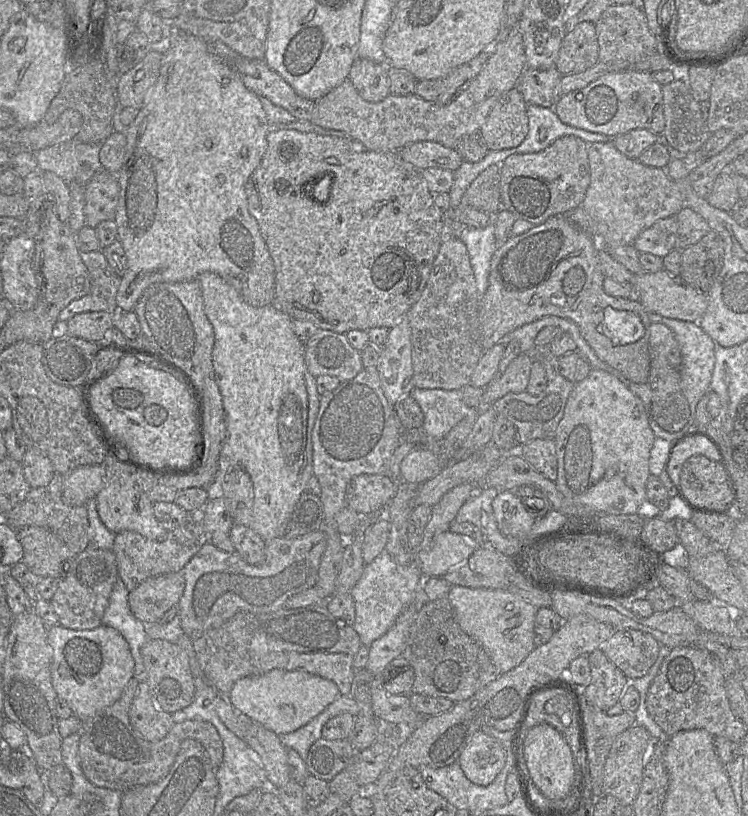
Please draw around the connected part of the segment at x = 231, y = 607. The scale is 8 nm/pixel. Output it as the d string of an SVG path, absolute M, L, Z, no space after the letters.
M323 531L264 541L266 557L260 565L250 565L236 551L224 552L209 541L185 565L185 589L177 604L184 634L193 640L207 630L222 626L241 611L262 614L285 609L289 597L316 585L327 544Z

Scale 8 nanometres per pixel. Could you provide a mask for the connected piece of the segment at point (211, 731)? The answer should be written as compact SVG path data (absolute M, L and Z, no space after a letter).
M132 677L126 685L120 698L112 705L100 710L93 717L83 721L81 726L81 737L79 744L80 764L87 779L99 787L105 787L118 791L153 784L163 779L173 766L179 752L181 743L185 739L195 739L204 747L214 768L218 768L223 761L223 741L213 724L202 720L186 720L174 723L168 734L157 742L151 742L142 738L131 726L129 711L136 696L138 685L143 678Z

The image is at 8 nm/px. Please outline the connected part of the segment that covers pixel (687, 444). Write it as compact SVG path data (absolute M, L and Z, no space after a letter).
M697 436L682 441L672 450L668 459L667 473L675 488L680 489L680 472L683 463L693 455L704 455L717 462L722 460L721 453L704 437Z

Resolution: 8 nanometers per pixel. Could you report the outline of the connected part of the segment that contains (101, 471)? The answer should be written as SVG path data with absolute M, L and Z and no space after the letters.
M101 464L79 466L63 475L62 498L71 506L86 506L87 502L95 499L105 484L105 469Z

